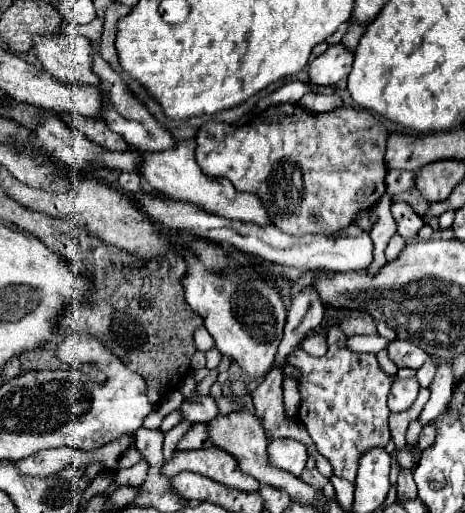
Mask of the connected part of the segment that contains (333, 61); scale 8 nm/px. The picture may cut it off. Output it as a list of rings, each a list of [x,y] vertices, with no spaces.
[[[341,43],[331,45],[323,55],[319,55],[309,63],[307,83],[311,85],[311,93],[319,93],[321,89],[331,87],[343,77],[347,77],[351,65],[353,65],[353,53],[347,51]]]

